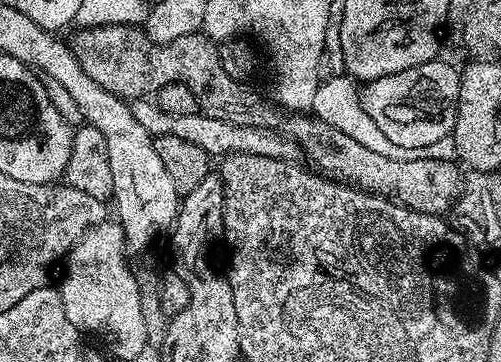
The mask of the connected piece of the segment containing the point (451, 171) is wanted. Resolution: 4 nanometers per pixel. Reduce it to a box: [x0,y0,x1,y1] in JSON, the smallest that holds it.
[74,25,462,217]

